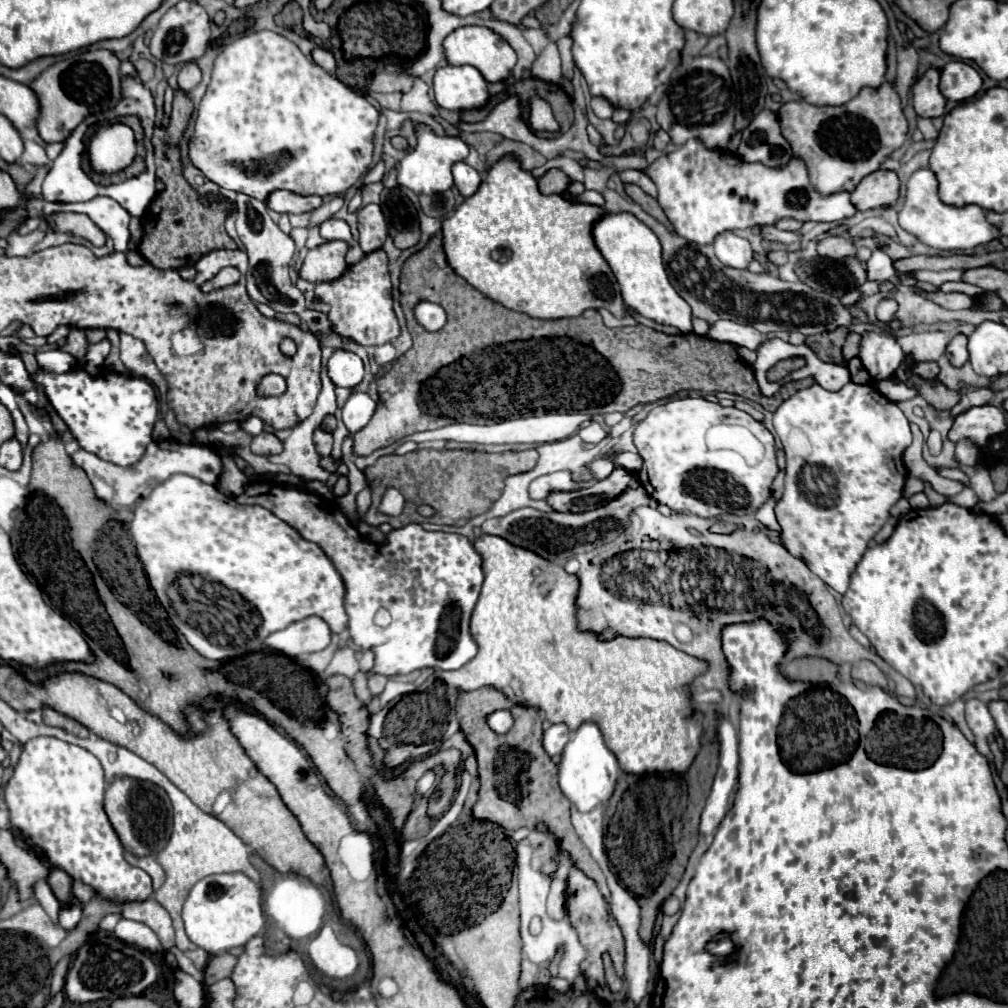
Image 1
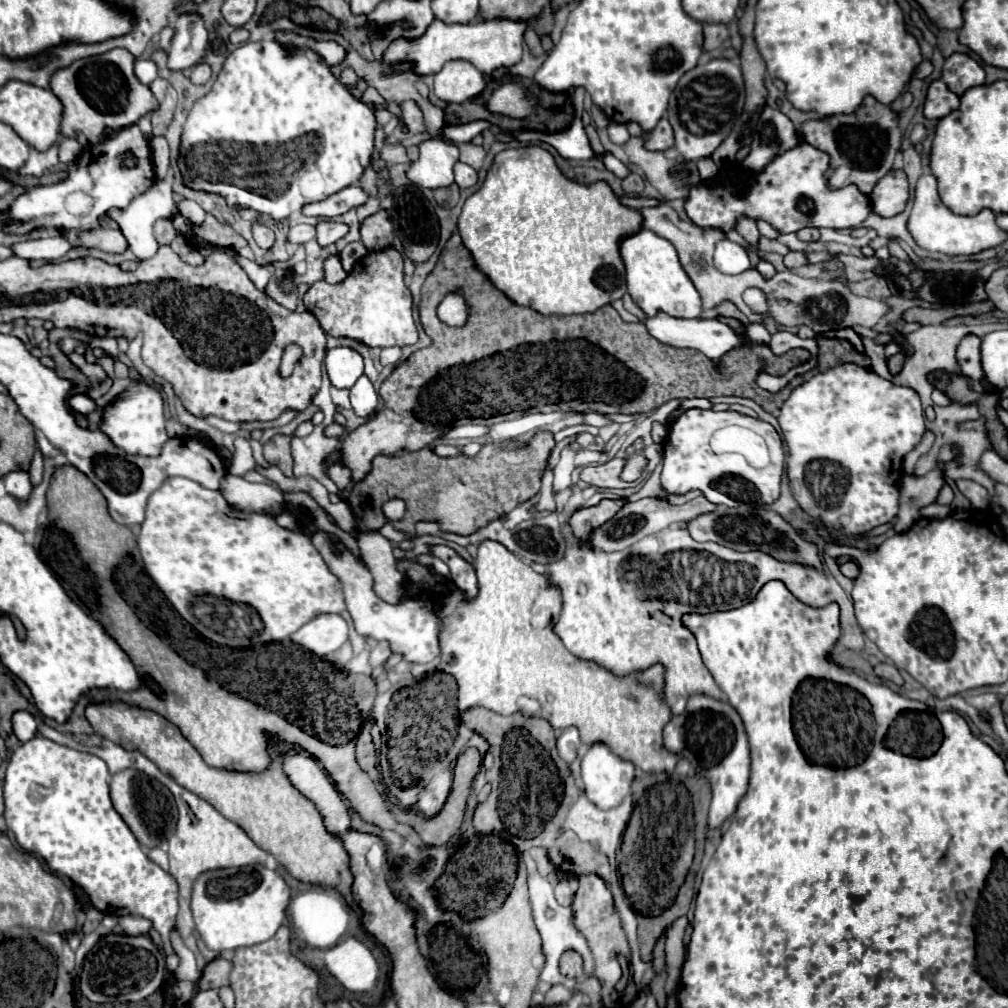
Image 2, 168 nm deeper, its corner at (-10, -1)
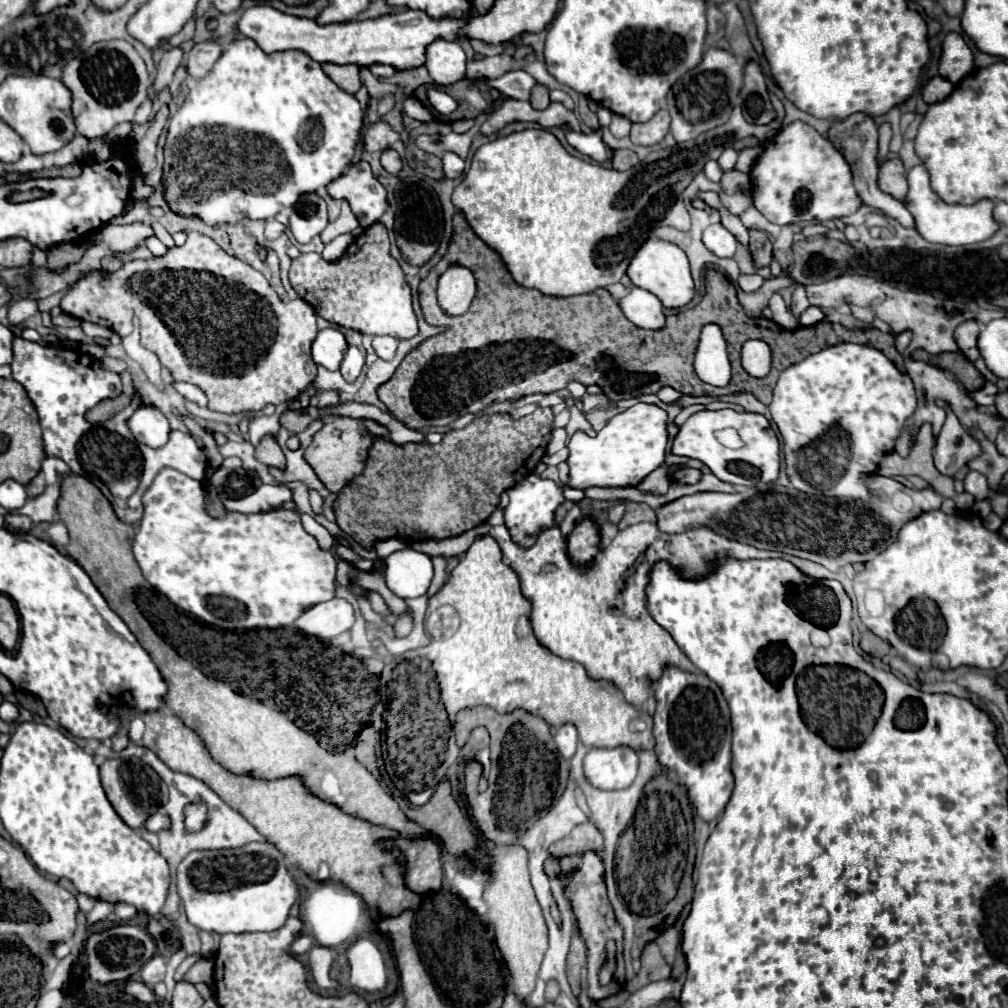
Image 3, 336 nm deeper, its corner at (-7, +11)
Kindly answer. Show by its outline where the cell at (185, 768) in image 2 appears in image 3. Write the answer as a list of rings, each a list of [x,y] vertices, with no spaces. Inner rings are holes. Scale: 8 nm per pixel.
[[[119,708],[118,716],[122,727],[127,728],[131,742],[153,749],[153,753],[157,753],[157,757],[161,757],[169,769],[177,769],[179,773],[189,773],[191,777],[205,781],[205,785],[209,785],[219,797],[225,797],[227,805],[233,805],[233,809],[237,809],[251,825],[257,825],[261,835],[311,879],[341,881],[351,891],[359,893],[369,909],[381,917],[399,915],[405,909],[417,909],[421,899],[403,885],[403,867],[397,863],[399,853],[387,853],[381,845],[377,845],[377,839],[399,837],[397,831],[347,815],[337,805],[311,795],[299,777],[265,781],[249,775],[229,773],[211,759],[203,741],[193,729],[185,727],[179,717],[165,715],[163,711],[142,713],[133,710],[139,716],[131,718],[127,716],[128,709],[131,708]]]

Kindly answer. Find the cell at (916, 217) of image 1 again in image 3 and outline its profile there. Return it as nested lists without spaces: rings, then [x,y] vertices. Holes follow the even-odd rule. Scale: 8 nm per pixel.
[[[917,165],[907,171],[909,193],[905,197],[907,209],[913,213],[915,229],[919,235],[937,245],[969,245],[979,243],[993,237],[999,229],[997,221],[993,221],[993,201],[981,199],[973,205],[949,205],[945,203],[929,185],[929,171],[925,165]]]

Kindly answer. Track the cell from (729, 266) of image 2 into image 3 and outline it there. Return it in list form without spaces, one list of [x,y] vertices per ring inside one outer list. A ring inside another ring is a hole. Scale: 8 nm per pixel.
[[[721,223],[709,225],[705,229],[703,243],[717,257],[733,257],[735,249],[737,249],[737,239]]]

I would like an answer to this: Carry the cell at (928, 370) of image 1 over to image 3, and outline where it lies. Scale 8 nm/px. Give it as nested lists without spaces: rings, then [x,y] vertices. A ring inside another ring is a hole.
[[[965,321],[955,329],[955,341],[959,345],[959,351],[965,353],[965,357],[969,357],[969,361],[975,361],[979,357],[977,337],[979,337],[977,321]]]

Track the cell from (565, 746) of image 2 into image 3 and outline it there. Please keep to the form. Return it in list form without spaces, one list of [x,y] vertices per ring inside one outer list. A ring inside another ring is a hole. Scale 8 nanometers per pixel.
[[[571,723],[561,725],[555,733],[555,743],[557,743],[559,753],[565,759],[571,759],[573,753],[575,753],[575,747],[577,747],[577,729]]]

